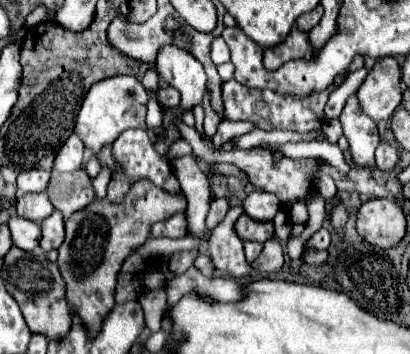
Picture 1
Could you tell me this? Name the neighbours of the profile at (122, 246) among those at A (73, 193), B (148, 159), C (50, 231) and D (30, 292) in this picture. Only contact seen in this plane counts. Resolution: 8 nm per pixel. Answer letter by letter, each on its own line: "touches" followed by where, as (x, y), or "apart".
A: touches (81, 209)
B: touches (149, 182)
C: touches (64, 233)
D: touches (65, 288)

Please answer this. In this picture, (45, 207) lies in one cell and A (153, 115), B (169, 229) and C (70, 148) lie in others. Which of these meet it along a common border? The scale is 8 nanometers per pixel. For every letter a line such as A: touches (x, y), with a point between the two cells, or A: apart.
A: apart
B: apart
C: apart

